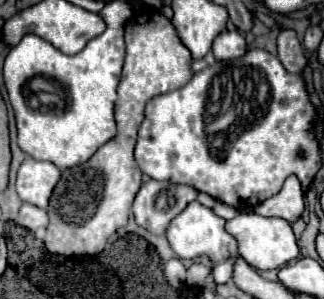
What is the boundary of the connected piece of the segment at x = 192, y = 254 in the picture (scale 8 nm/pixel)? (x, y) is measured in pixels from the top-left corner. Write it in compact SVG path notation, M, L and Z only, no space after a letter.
M192 201L186 205L184 211L180 211L168 225L166 229L166 239L172 247L172 251L180 257L180 259L196 259L196 257L208 257L214 265L218 265L220 261L224 261L226 257L238 257L238 245L234 243L234 237L226 233L224 229L224 219L216 217L212 213L212 209L200 205L198 201Z

